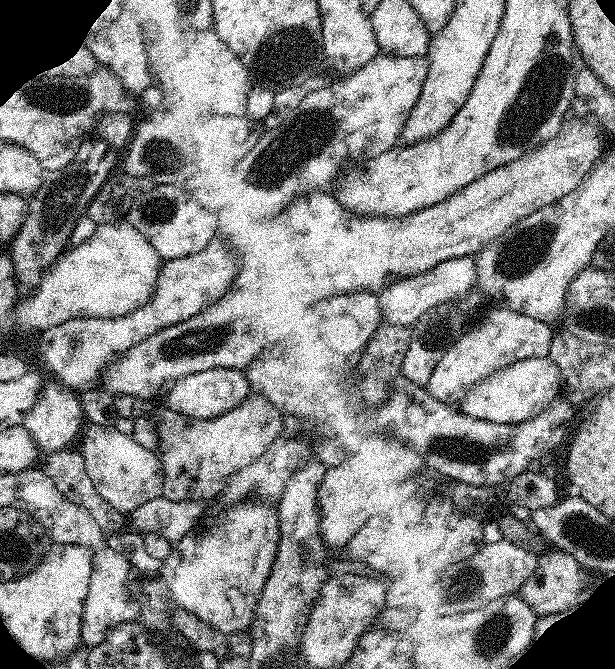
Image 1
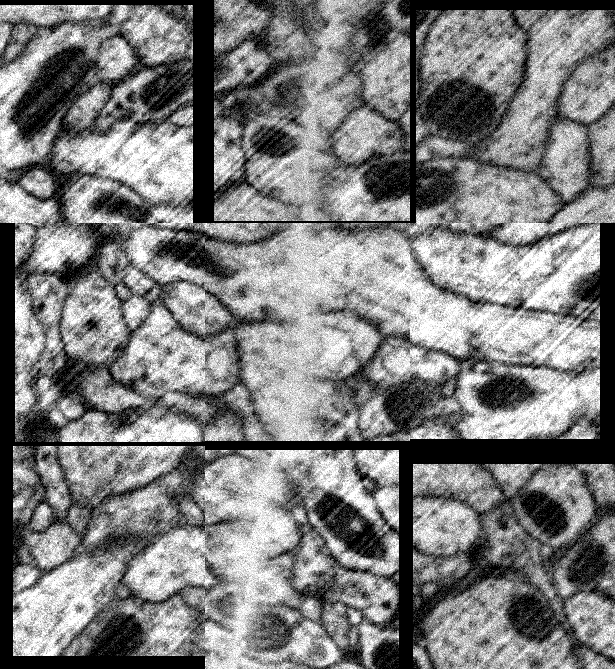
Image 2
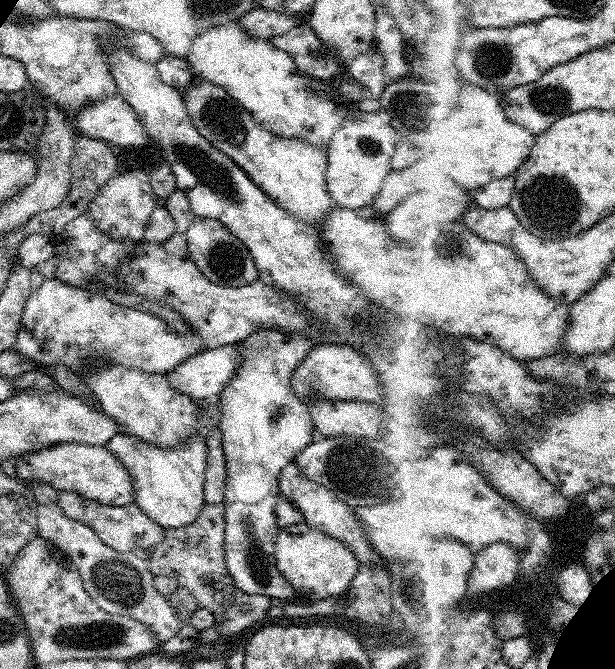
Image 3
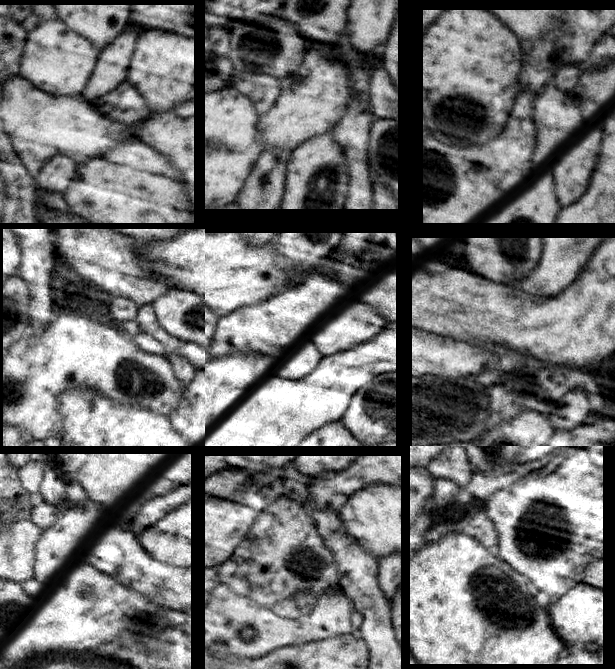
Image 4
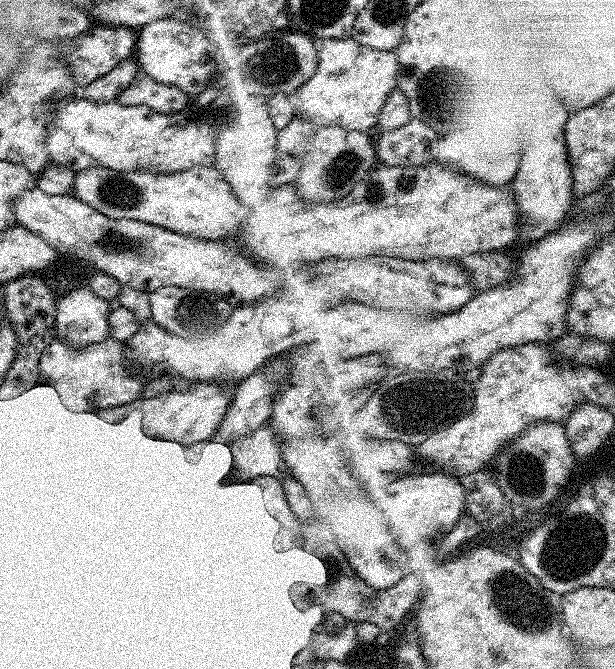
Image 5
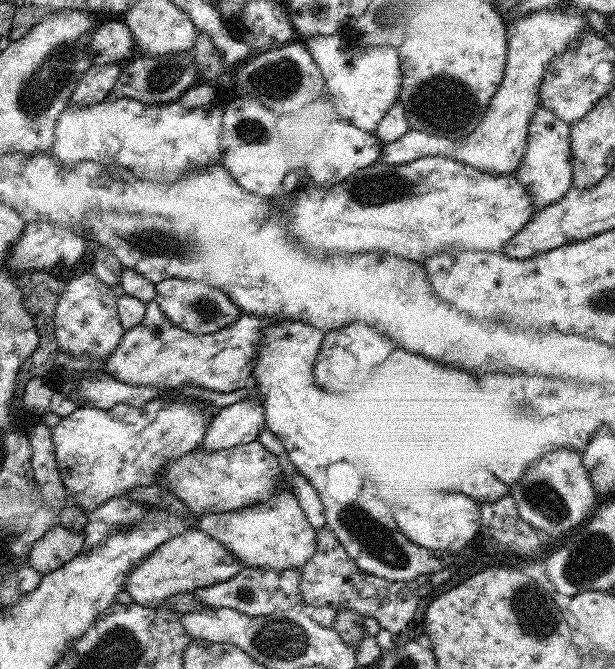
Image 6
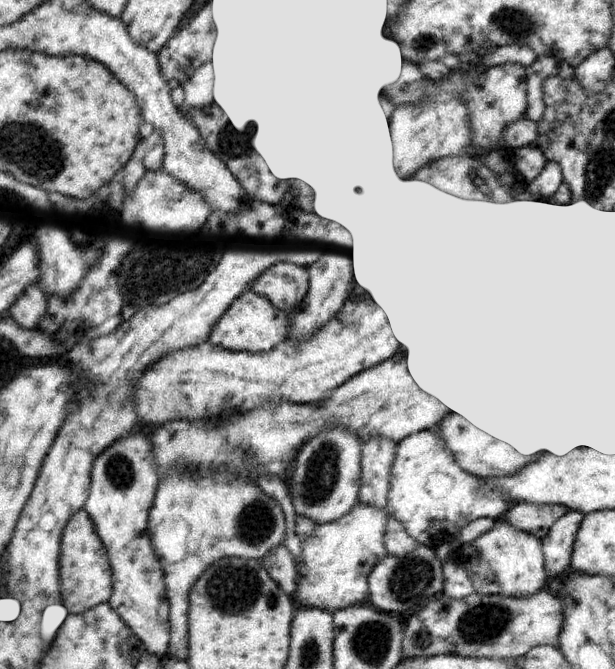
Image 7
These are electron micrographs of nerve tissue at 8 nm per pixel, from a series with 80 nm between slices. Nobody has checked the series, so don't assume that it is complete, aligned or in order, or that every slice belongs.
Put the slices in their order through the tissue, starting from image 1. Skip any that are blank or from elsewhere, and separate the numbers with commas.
1, 2, 6, 3, 5, 7, 4

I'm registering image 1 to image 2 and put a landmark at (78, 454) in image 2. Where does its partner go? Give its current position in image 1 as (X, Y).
(196, 589)

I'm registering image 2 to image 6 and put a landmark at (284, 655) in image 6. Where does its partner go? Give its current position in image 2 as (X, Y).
(262, 647)

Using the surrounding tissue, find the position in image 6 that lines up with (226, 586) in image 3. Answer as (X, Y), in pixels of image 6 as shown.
(374, 585)

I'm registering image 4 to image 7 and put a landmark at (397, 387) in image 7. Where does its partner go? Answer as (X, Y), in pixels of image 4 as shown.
(233, 277)

